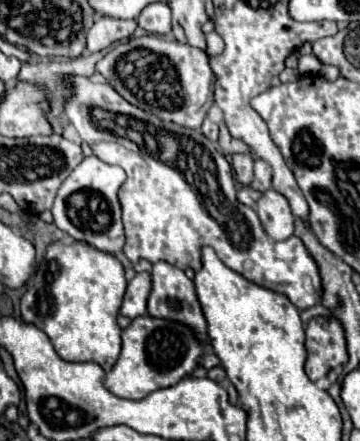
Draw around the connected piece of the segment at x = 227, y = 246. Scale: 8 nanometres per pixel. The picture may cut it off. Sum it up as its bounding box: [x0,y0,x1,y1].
[65,76,323,310]

